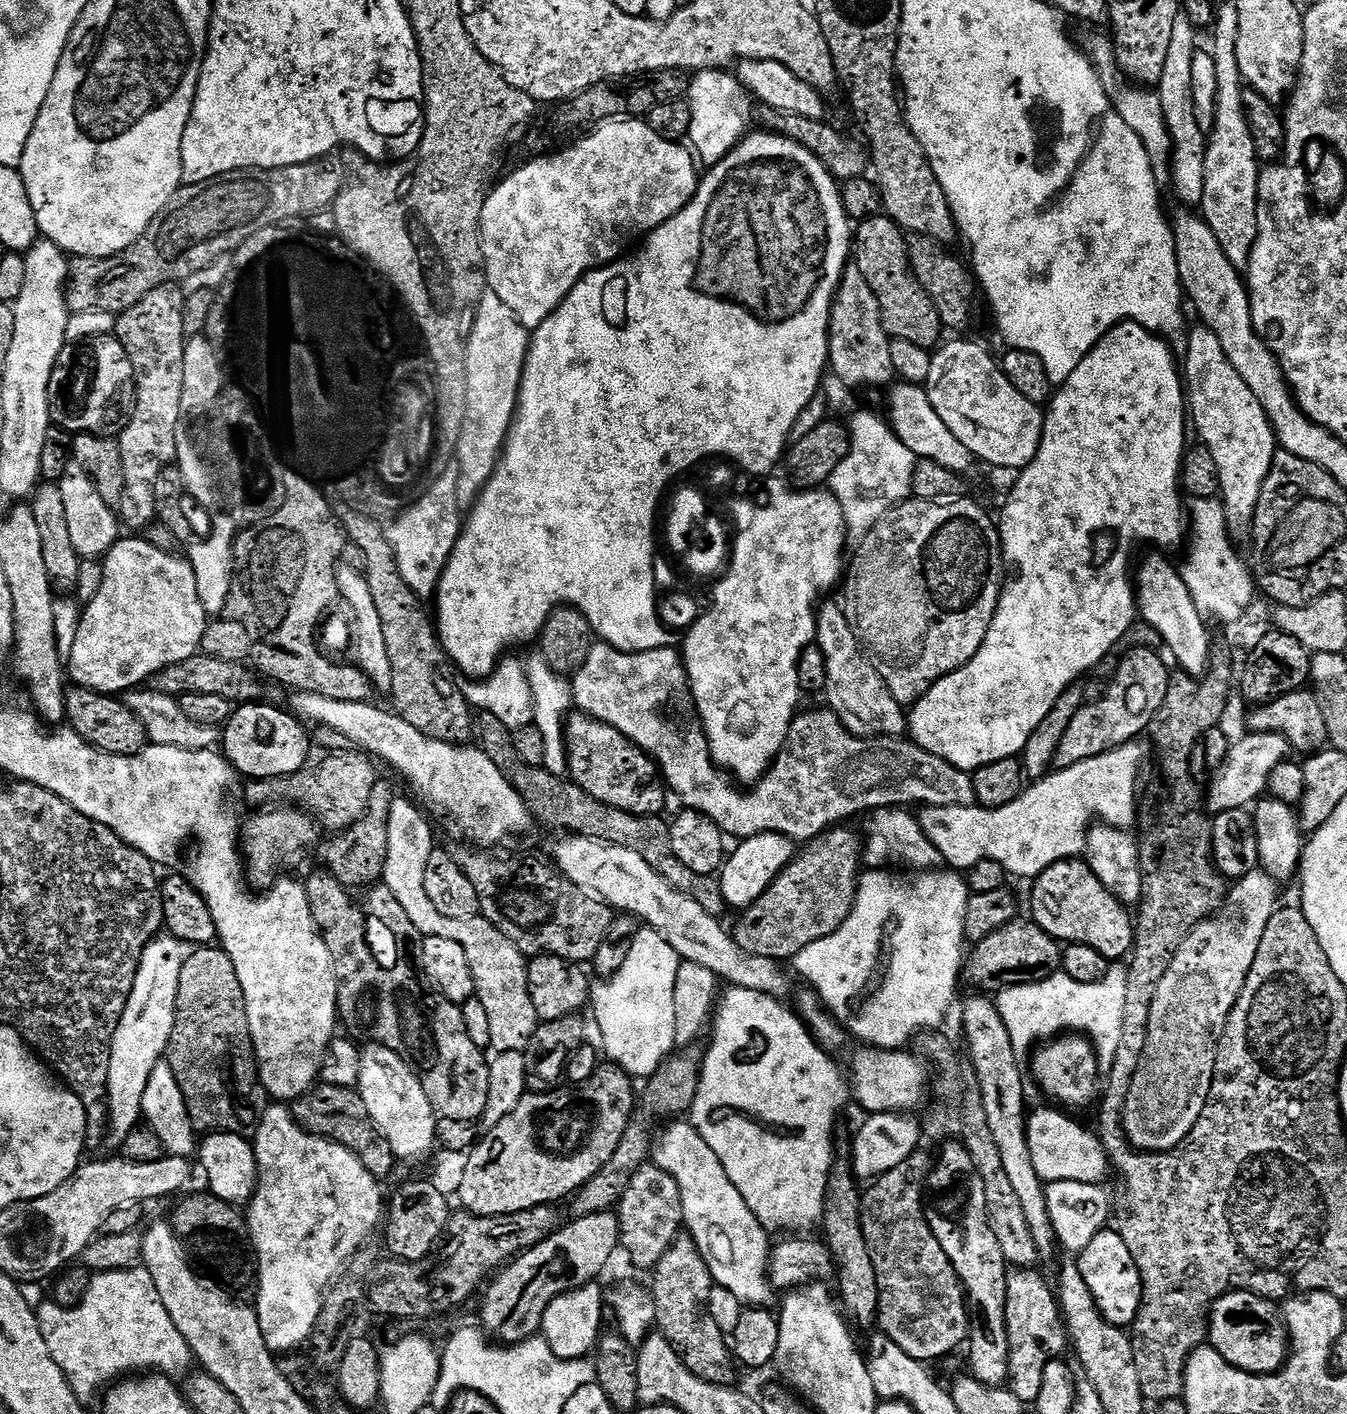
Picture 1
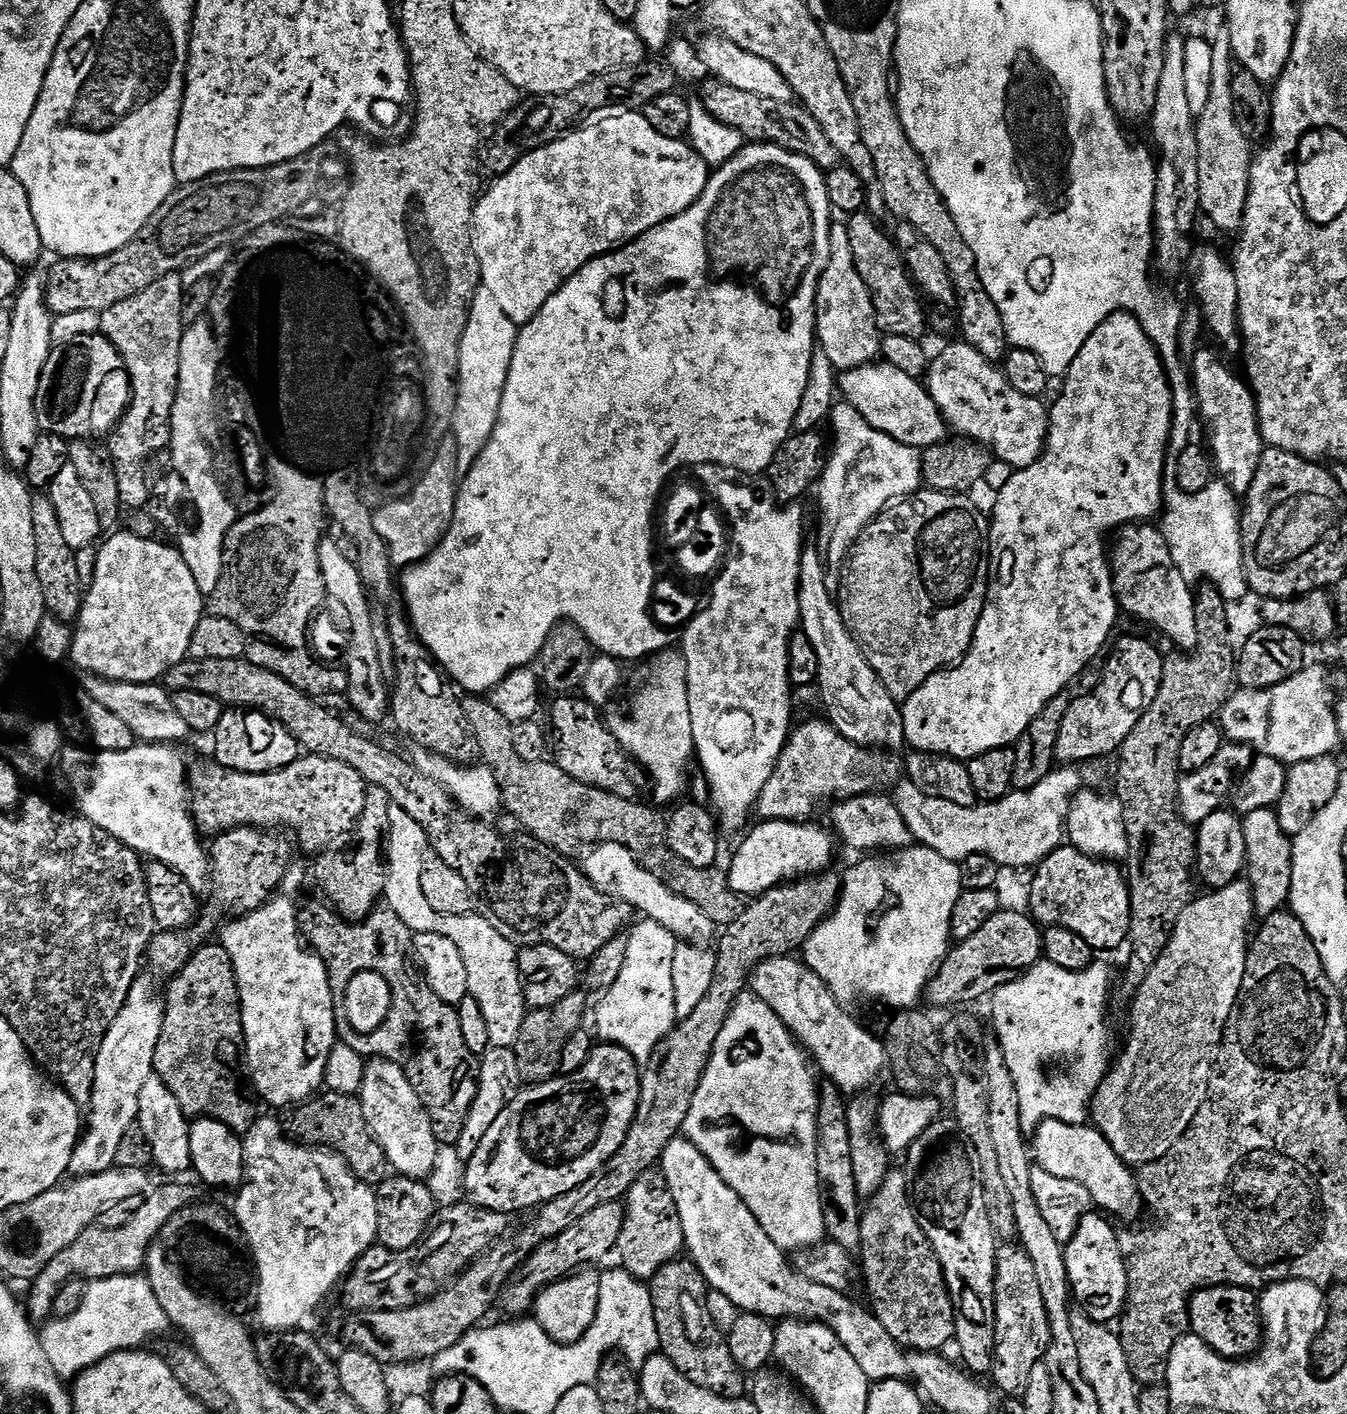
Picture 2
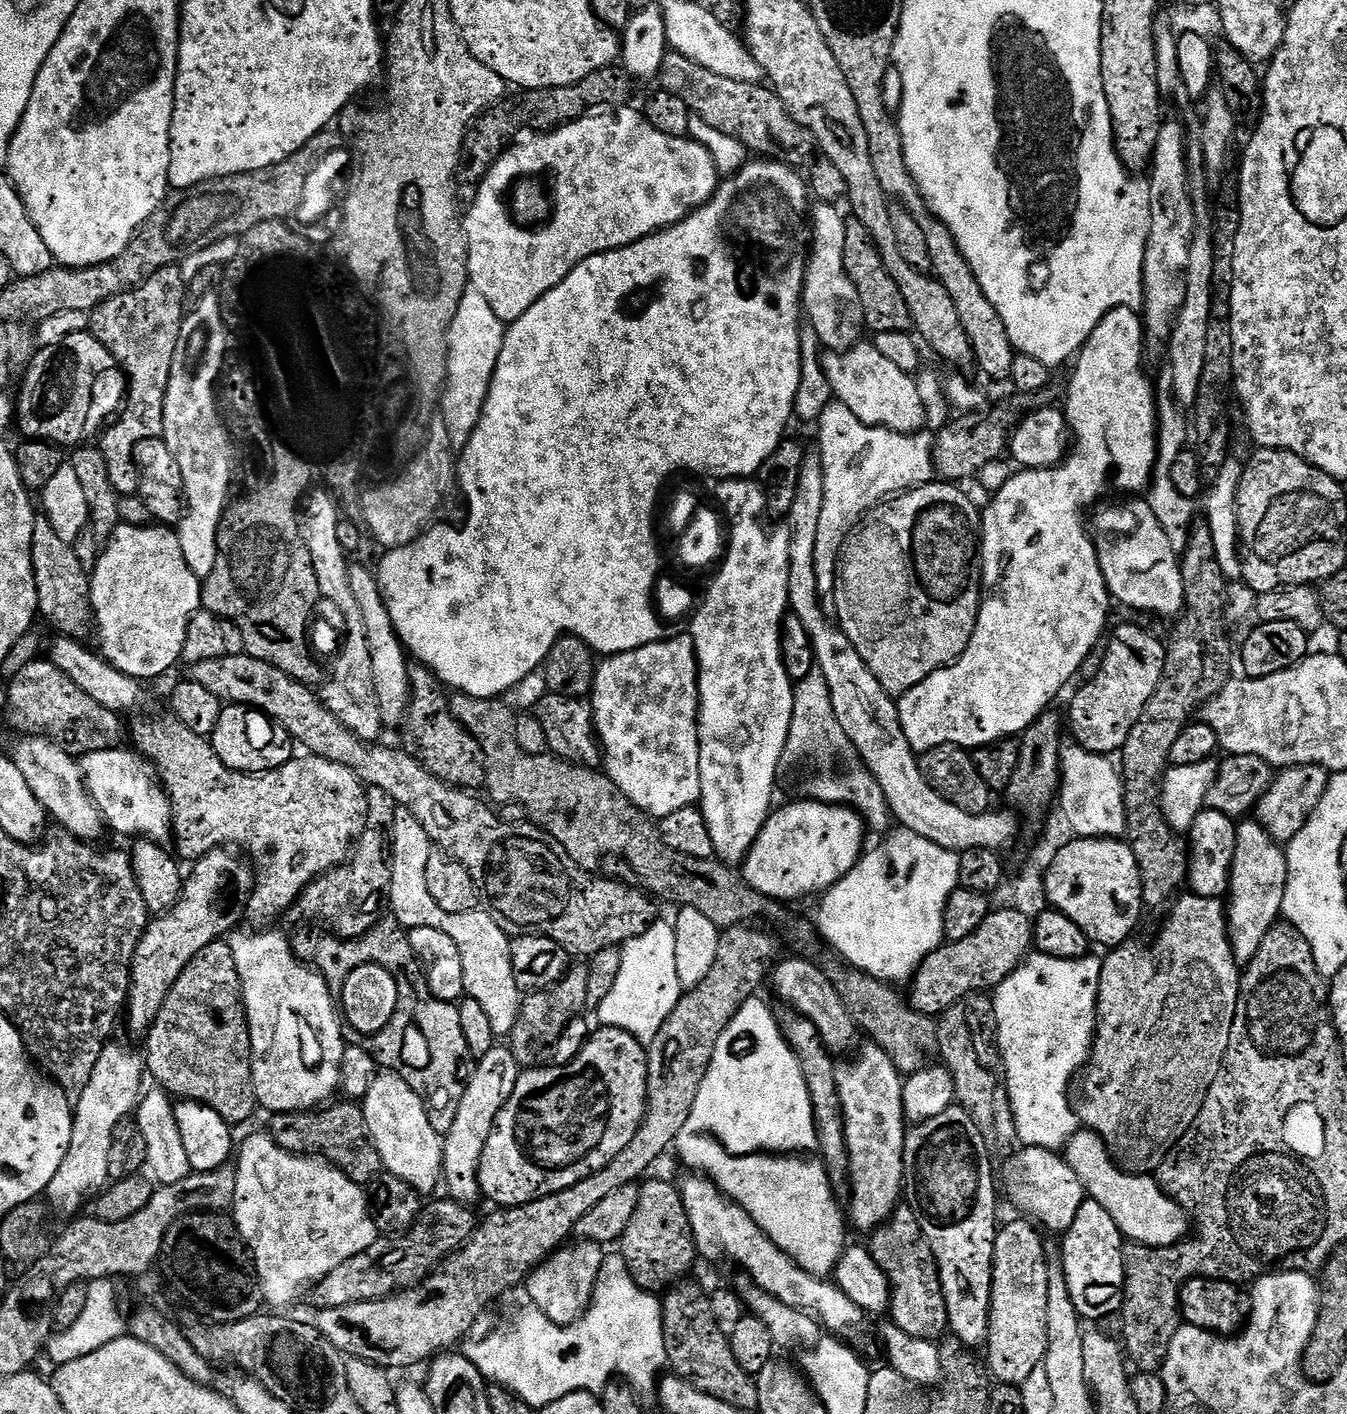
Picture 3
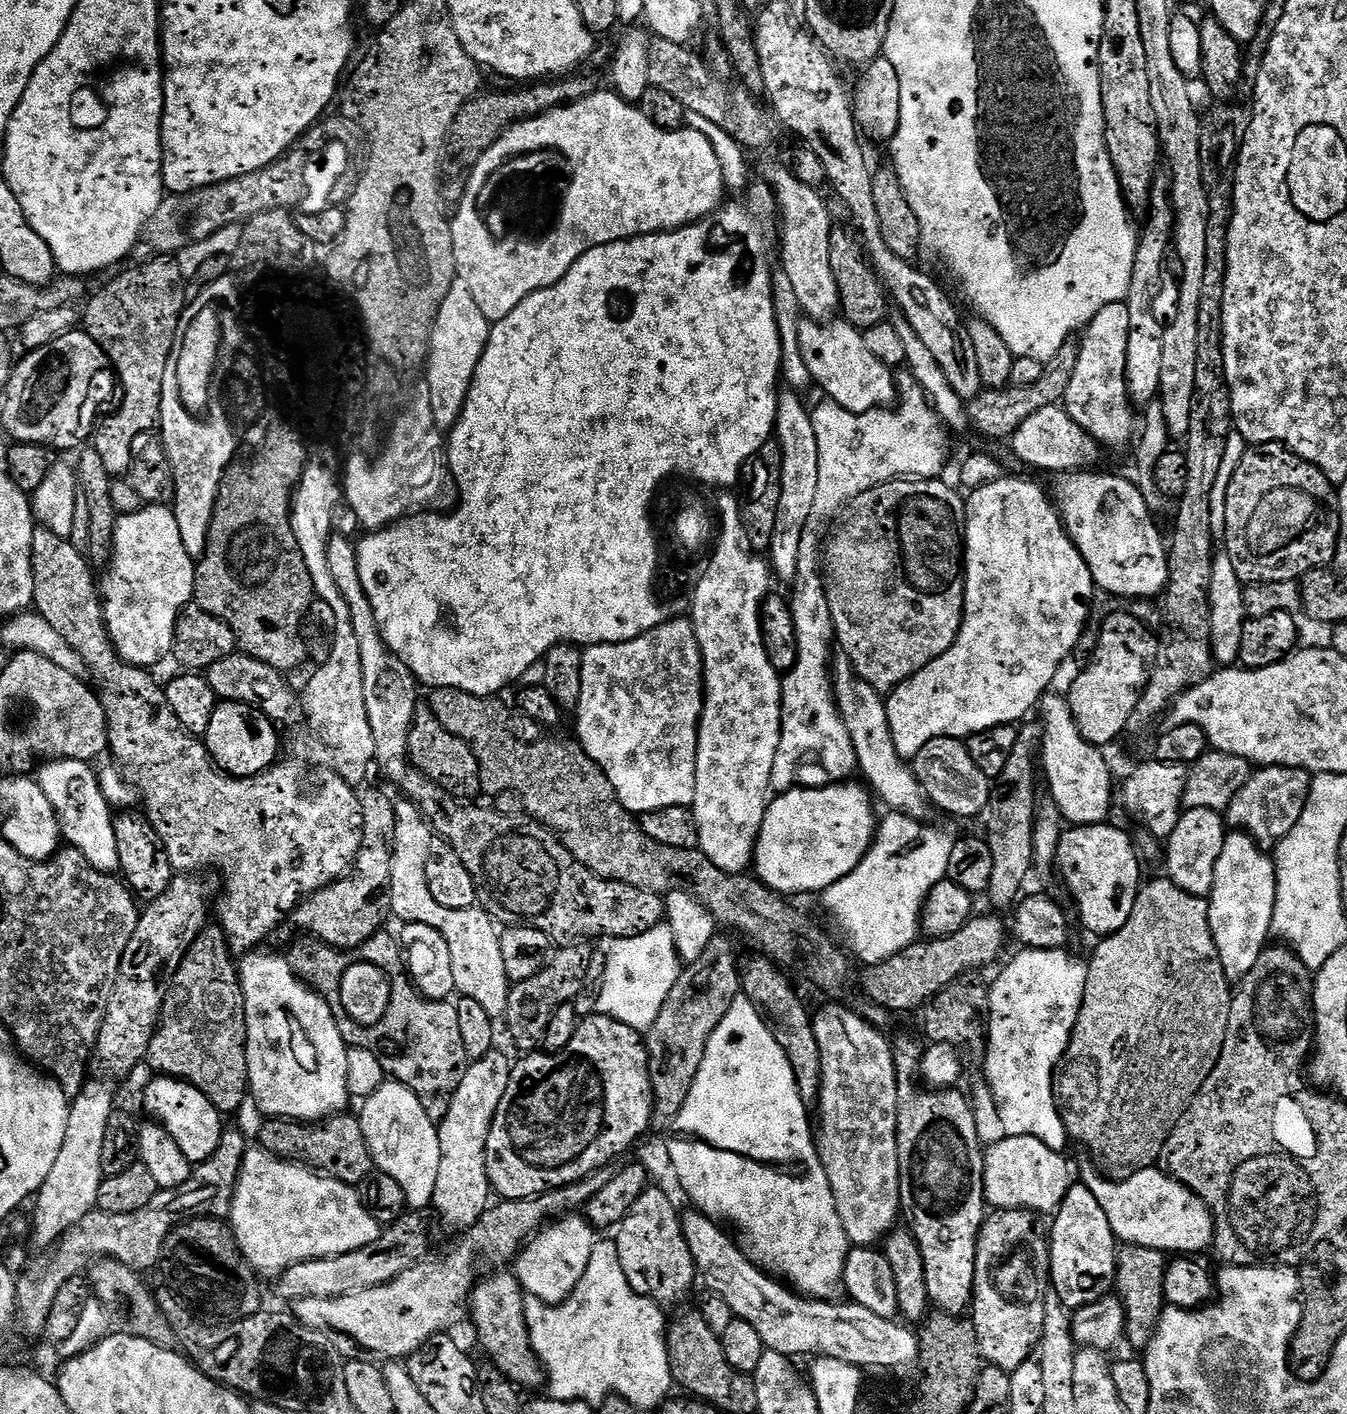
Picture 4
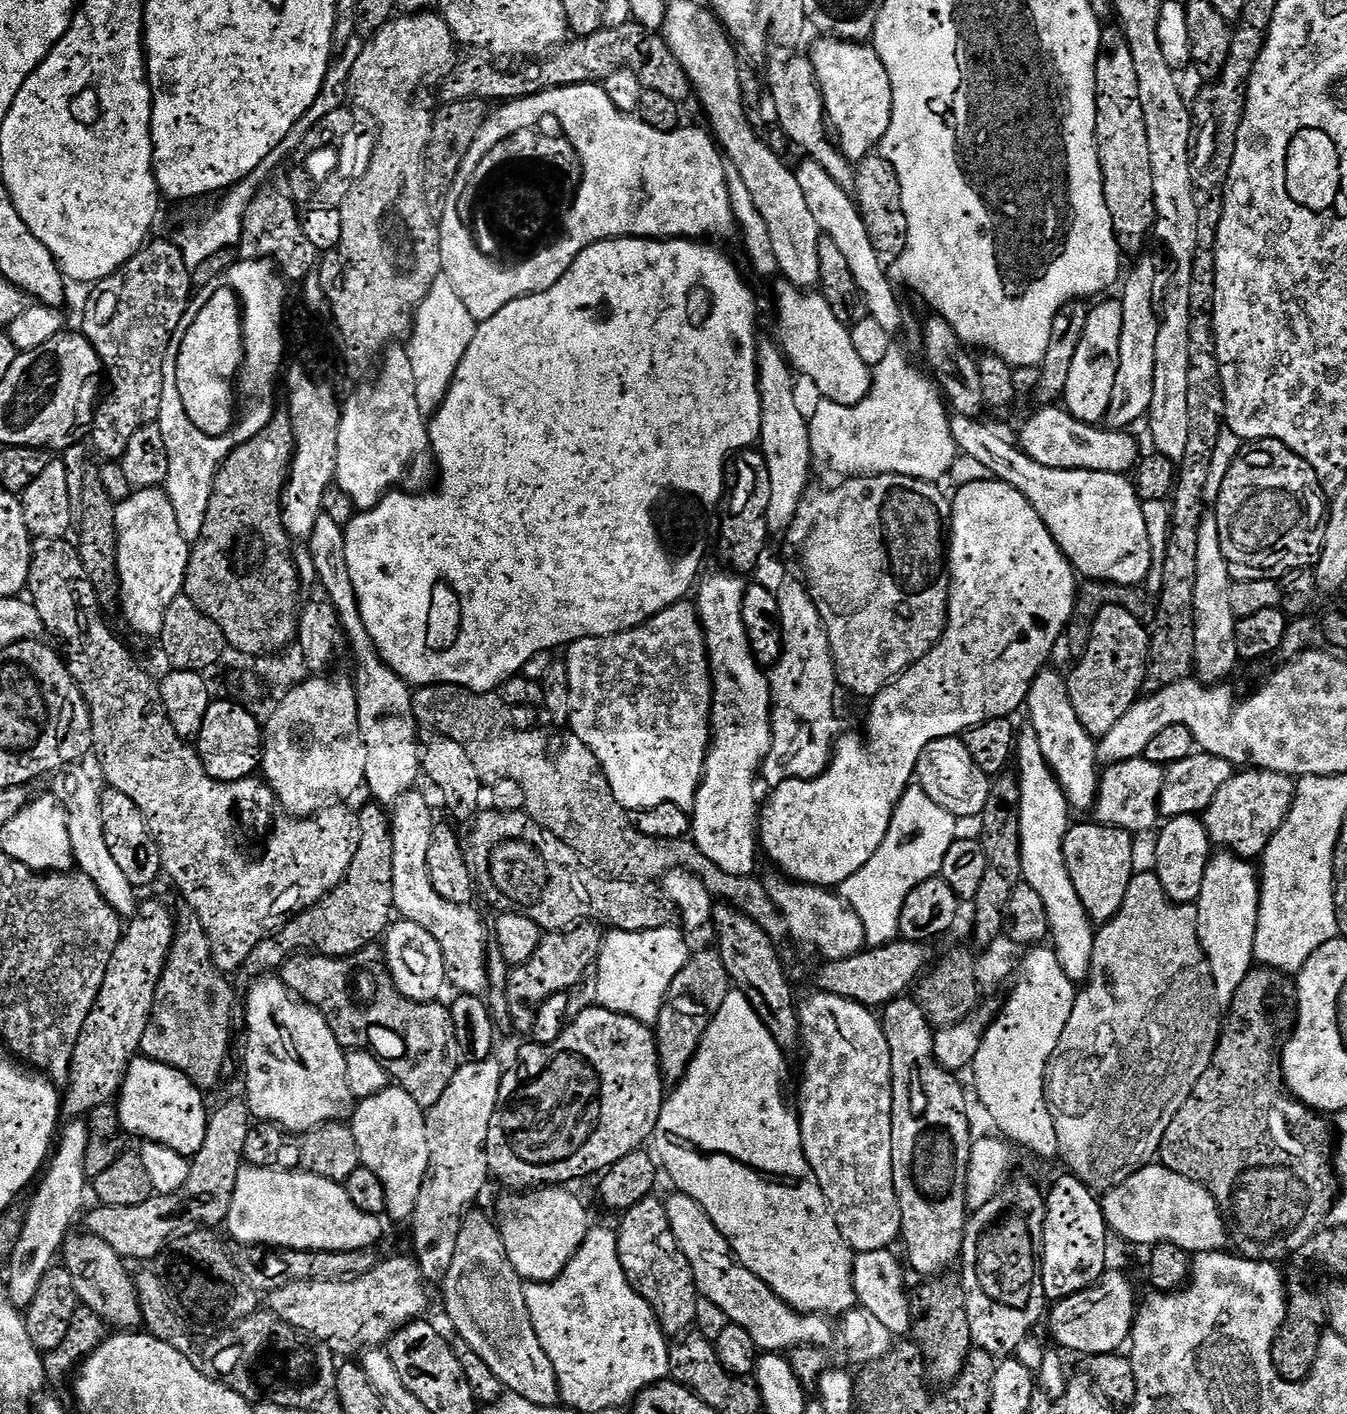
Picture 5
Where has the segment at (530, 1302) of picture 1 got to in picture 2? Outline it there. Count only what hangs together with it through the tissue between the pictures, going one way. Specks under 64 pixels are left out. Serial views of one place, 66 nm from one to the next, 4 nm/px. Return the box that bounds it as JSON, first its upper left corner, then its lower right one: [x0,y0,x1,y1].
[499,1200,624,1318]

